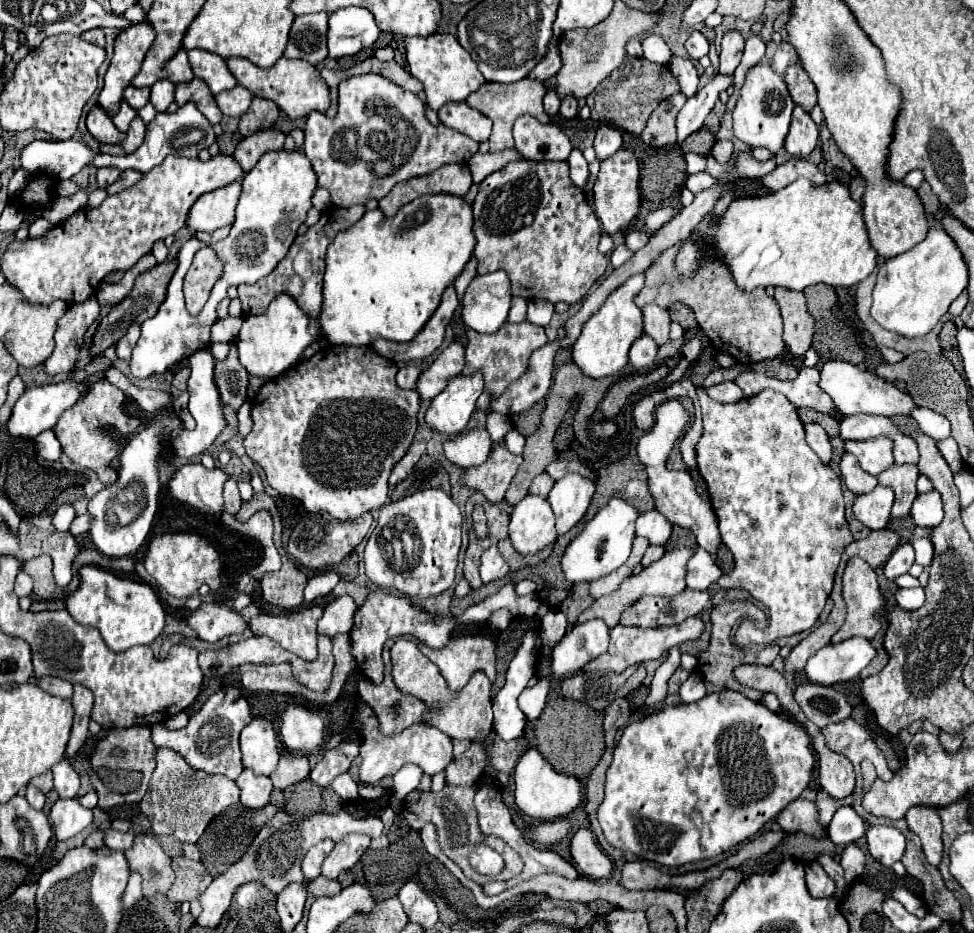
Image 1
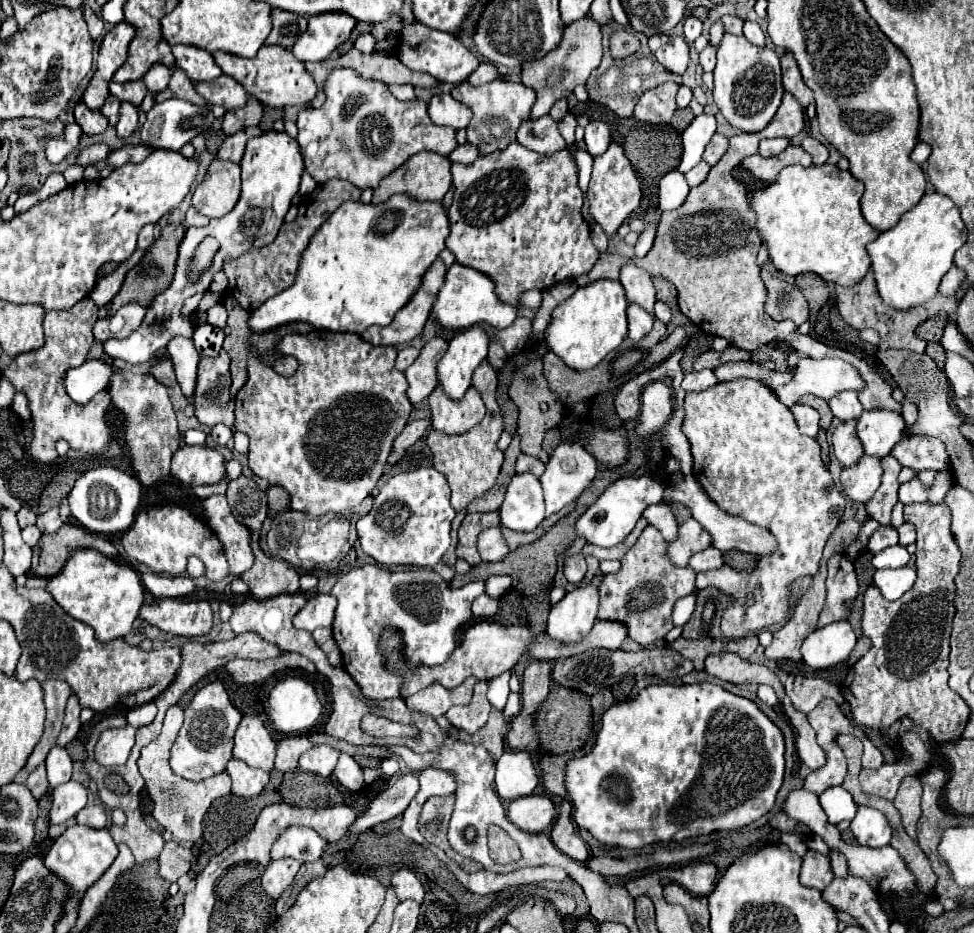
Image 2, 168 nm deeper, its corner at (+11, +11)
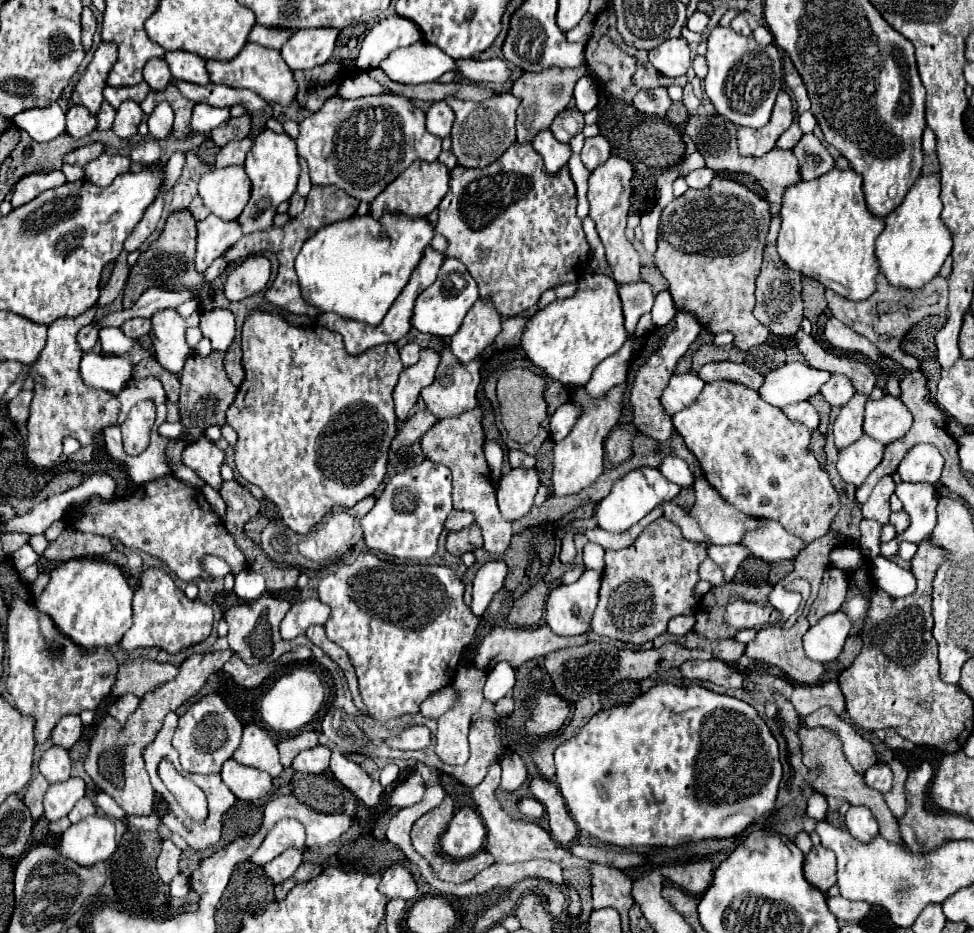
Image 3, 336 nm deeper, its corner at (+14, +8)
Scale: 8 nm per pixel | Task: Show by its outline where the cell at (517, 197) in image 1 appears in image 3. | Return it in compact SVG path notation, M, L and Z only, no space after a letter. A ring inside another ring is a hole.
M512 144L496 162L492 162L490 166L486 168L464 168L464 166L456 166L450 170L450 190L448 194L444 196L444 200L440 202L438 206L438 224L436 224L436 232L442 234L446 240L448 240L448 248L444 252L446 258L458 258L470 272L470 276L474 278L474 282L478 284L478 290L480 290L480 298L488 298L494 302L498 314L502 318L510 318L510 316L518 316L518 314L526 314L528 308L534 308L542 296L542 292L546 292L548 288L554 288L558 284L566 284L566 282L574 282L578 280L586 266L588 266L588 254L590 254L590 248L588 248L588 242L586 242L586 236L584 236L584 228L582 228L582 234L580 234L580 218L576 216L576 206L578 206L578 200L576 200L576 186L570 178L570 172L568 172L568 166L564 166L558 174L550 176L546 170L544 170L544 162L540 160L540 154L530 146L530 144Z

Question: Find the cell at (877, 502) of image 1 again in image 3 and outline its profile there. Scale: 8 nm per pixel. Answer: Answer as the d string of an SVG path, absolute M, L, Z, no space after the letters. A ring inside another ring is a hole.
M862 434L862 438L856 440L856 444L850 444L848 448L840 450L838 472L844 478L844 482L860 486L868 478L868 474L880 464L882 456L884 444Z

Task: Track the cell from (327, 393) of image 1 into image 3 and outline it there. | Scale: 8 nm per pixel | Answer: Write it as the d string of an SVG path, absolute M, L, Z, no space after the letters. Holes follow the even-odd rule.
M254 310L246 316L244 326L242 326L242 352L244 352L242 366L246 370L246 378L238 388L234 404L226 412L226 422L238 434L238 442L234 446L234 462L236 462L238 472L242 474L242 478L246 478L250 484L258 486L264 492L264 496L278 506L284 524L288 524L288 528L292 528L298 534L308 534L318 522L322 522L322 518L330 510L352 508L362 498L374 494L374 490L380 486L380 482L386 474L388 448L390 448L392 438L396 436L396 414L394 414L392 390L398 382L400 370L404 368L404 366L400 366L398 348L394 344L382 344L382 346L374 346L358 356L352 356L346 352L342 336L338 332L332 332L328 328L320 328L320 334L318 334L318 326L292 326L280 314Z

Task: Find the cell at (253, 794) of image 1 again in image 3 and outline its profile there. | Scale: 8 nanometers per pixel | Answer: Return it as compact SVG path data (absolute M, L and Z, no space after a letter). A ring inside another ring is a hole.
M228 760L220 772L222 780L234 792L238 800L252 802L266 796L272 788L272 776L250 766L242 766L236 760Z

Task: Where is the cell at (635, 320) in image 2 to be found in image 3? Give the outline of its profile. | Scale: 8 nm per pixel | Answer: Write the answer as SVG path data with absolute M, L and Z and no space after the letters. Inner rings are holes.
M638 280L636 284L620 284L618 294L622 300L622 308L624 308L626 330L630 334L634 334L634 328L636 328L640 316L650 312L652 304L654 304L652 286L646 284L644 280Z

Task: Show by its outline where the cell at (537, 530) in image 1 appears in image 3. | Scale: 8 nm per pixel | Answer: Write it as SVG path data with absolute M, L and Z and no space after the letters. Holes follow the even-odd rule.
M512 468L506 476L502 476L496 496L498 508L506 520L520 520L534 504L534 496L538 490L538 472L536 468Z

